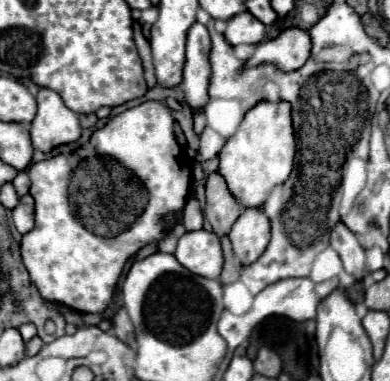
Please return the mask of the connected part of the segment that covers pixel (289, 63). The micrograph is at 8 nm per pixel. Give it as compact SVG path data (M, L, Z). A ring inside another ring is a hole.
M289 28L281 32L281 36L267 40L257 46L257 50L247 58L247 68L259 66L259 64L275 64L281 72L293 72L299 70L311 50L311 40L305 30Z

